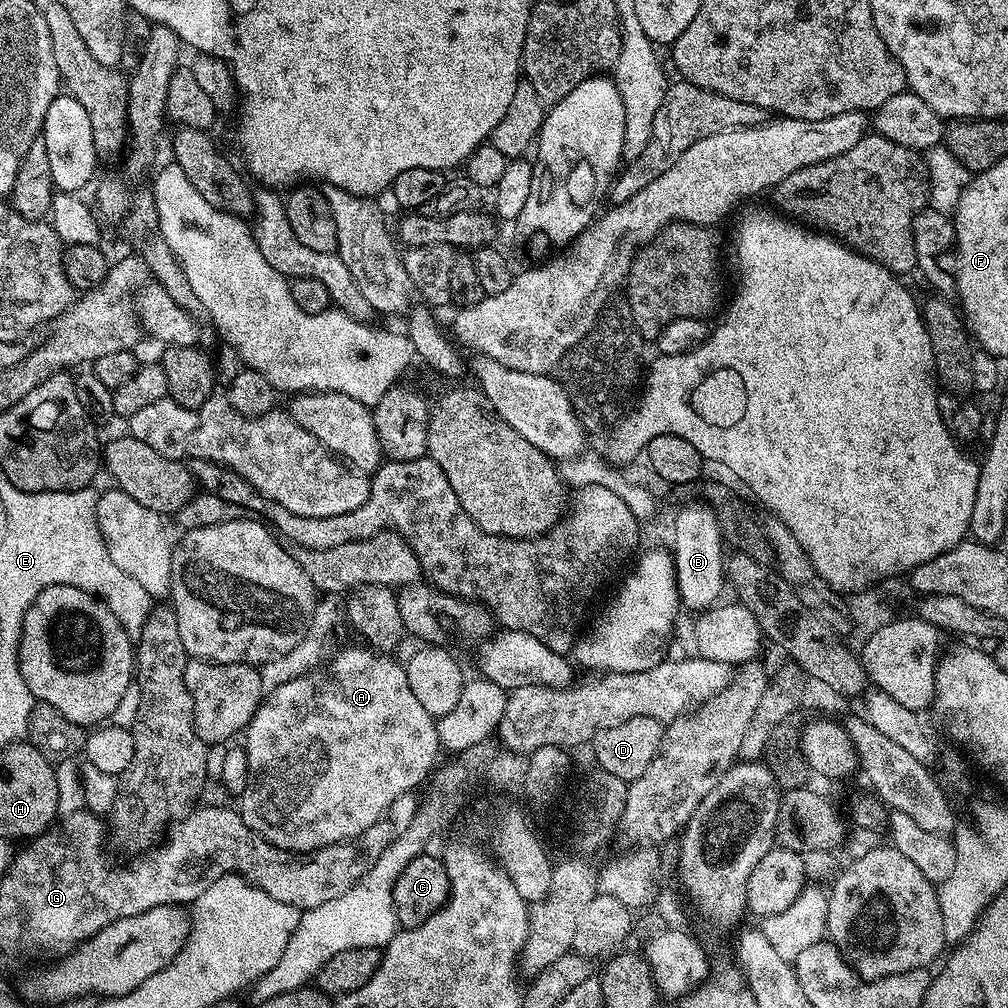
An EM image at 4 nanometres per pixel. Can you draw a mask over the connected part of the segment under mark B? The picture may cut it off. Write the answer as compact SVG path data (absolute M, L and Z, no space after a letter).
M699 503L690 504L677 514L672 536L680 603L687 611L694 611L694 614L700 614L713 607L721 599L723 588L726 588L726 548L716 512L705 503Z

